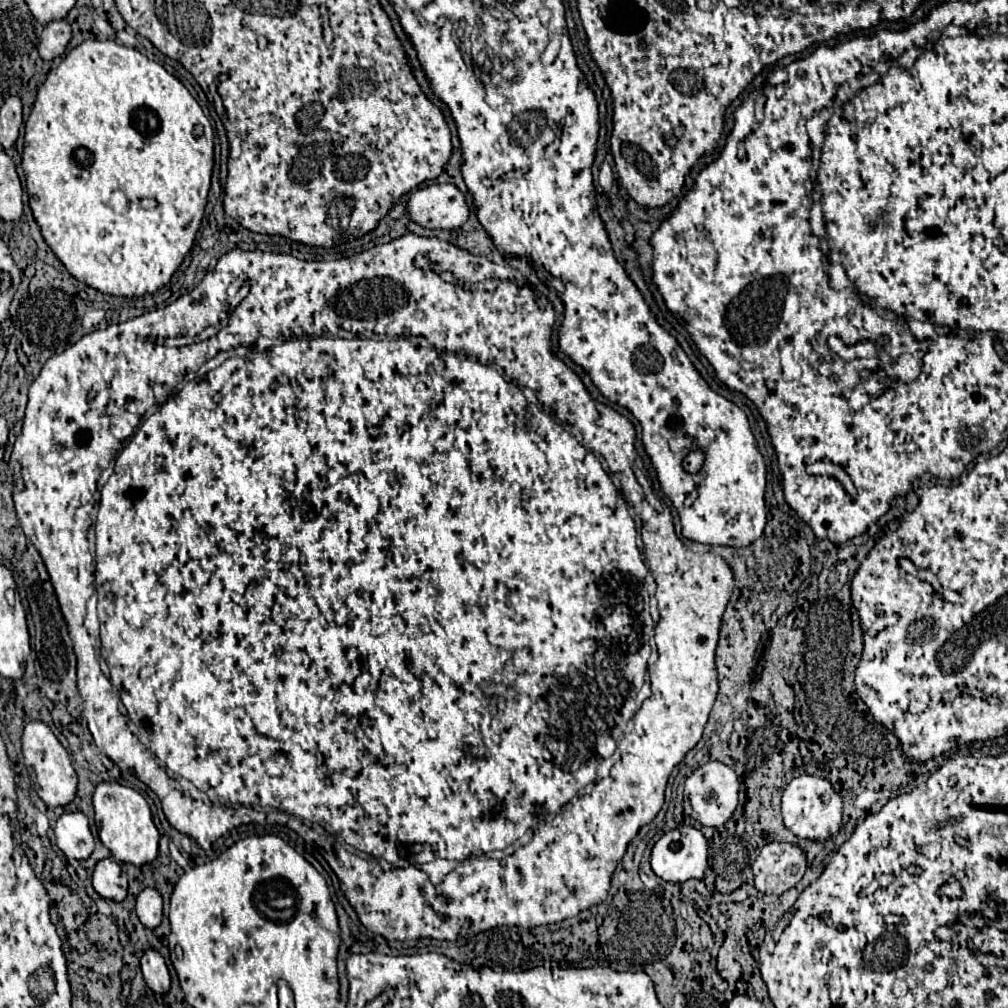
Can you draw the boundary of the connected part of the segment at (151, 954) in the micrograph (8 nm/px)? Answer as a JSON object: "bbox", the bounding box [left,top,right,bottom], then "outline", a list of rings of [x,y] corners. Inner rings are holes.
{"bbox":[141,948,169,992],"outline":[[[149,948],[143,952],[141,956],[141,970],[143,970],[143,978],[145,978],[145,984],[153,990],[153,992],[167,992],[169,990],[169,970],[165,966],[165,960],[163,956]]]}

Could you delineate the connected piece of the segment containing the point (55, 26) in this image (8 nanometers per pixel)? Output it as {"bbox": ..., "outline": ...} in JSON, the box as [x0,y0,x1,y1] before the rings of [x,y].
{"bbox":[37,20,71,62],"outline":[[[65,20],[49,22],[45,26],[41,38],[39,38],[39,44],[37,44],[39,56],[45,62],[51,62],[51,60],[59,58],[65,52],[69,40],[71,40],[71,26]]]}

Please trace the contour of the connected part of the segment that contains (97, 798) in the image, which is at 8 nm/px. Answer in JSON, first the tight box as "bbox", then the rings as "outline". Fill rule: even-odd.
{"bbox":[93,782,159,864],"outline":[[[101,782],[95,786],[93,792],[93,808],[95,808],[95,820],[99,820],[99,838],[101,842],[111,850],[113,858],[117,862],[127,862],[127,864],[149,864],[157,856],[157,846],[159,846],[159,832],[151,820],[151,810],[147,800],[117,782]]]}

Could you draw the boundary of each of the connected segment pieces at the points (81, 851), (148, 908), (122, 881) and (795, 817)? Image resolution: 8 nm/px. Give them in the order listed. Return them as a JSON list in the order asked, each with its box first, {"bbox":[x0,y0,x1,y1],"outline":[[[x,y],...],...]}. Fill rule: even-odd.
[{"bbox":[55,812,93,860],"outline":[[[65,812],[55,824],[55,838],[59,850],[71,860],[85,860],[93,852],[93,834],[83,812]]]},{"bbox":[137,888,163,928],"outline":[[[143,888],[137,894],[137,916],[143,926],[157,928],[163,918],[163,900],[155,888]]]},{"bbox":[93,860,127,902],"outline":[[[99,860],[93,872],[93,888],[101,898],[121,902],[127,896],[127,874],[115,860]]]},{"bbox":[781,774,843,840],"outline":[[[801,774],[789,782],[783,792],[781,814],[785,826],[799,838],[813,838],[813,840],[827,840],[829,836],[839,832],[842,820],[843,803],[840,796],[831,789],[829,780],[816,778],[809,774]]]}]

